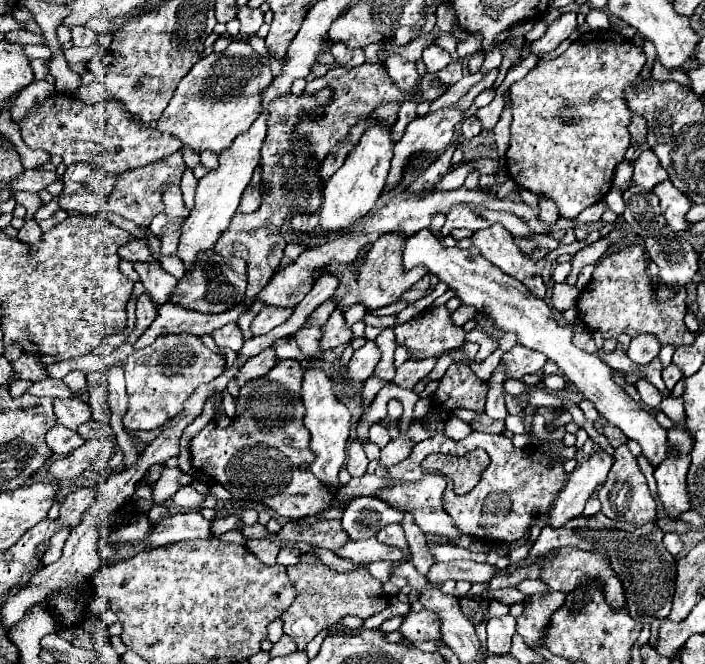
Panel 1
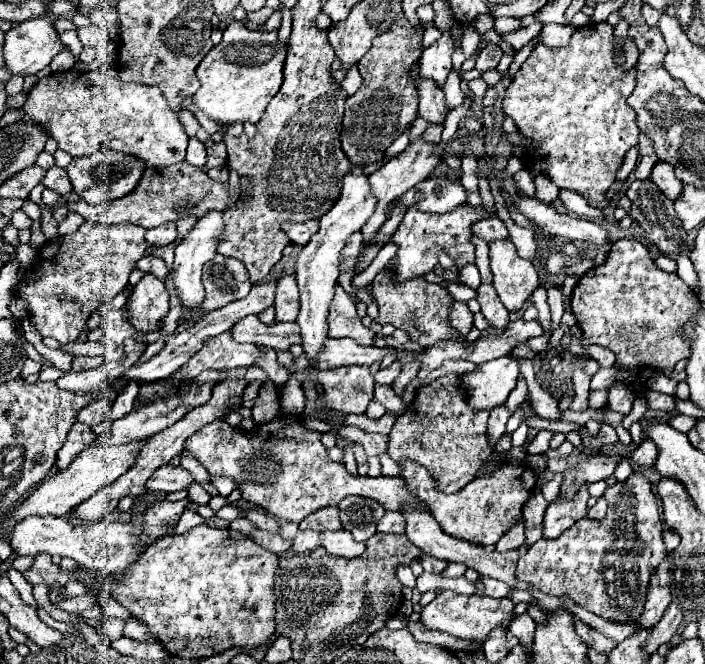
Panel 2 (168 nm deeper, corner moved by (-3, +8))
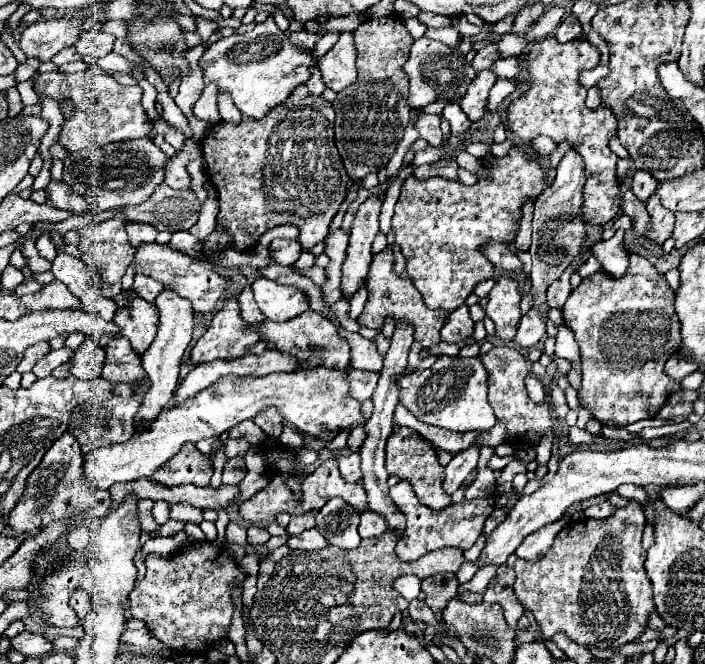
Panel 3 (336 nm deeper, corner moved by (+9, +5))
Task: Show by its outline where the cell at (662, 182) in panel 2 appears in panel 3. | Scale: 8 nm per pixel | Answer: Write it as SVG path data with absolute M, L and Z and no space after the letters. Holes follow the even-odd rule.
M656 193L646 203L646 209L650 213L650 227L646 229L644 237L654 245L662 245L674 229L674 213L660 207L660 201L656 199Z

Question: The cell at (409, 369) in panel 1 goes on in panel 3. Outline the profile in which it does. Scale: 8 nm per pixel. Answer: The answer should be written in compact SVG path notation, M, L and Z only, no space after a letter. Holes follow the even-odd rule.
M350 369L348 371L348 381L350 381L350 397L356 401L366 401L372 397L376 385L378 385L380 375L370 373L370 371L360 371L360 369Z

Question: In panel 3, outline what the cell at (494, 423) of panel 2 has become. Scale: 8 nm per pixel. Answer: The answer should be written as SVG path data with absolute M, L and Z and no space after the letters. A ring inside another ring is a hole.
M470 447L470 449L458 453L446 467L446 477L442 481L444 491L448 495L452 495L460 487L460 483L466 479L466 475L476 469L476 463L478 463L478 449L476 447Z

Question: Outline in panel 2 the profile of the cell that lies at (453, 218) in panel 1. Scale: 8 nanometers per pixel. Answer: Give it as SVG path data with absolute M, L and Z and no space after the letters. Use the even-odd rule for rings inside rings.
M486 216L478 222L474 222L472 232L476 232L476 236L480 236L486 242L492 242L492 240L498 240L498 238L508 238L506 224L498 216Z

